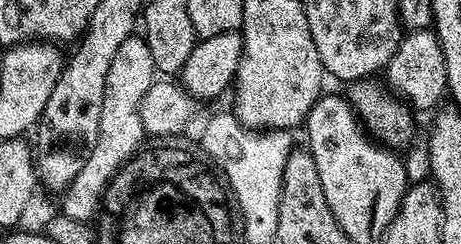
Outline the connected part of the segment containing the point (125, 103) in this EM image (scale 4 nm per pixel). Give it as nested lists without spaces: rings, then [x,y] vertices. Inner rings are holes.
[[[132,36],[120,44],[105,78],[106,88],[103,92],[98,143],[95,144],[91,156],[86,157],[82,171],[60,195],[60,213],[75,216],[75,220],[84,222],[90,221],[98,213],[109,181],[124,167],[126,161],[142,149],[141,141],[146,141],[147,138],[141,123],[141,101],[143,96],[147,96],[151,84],[155,81],[155,71],[151,60],[151,48],[147,48],[144,37]]]

